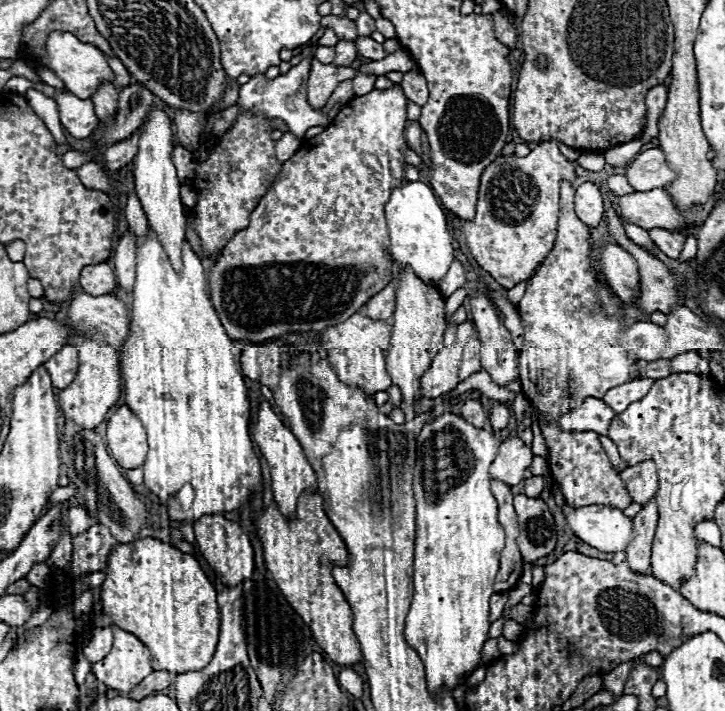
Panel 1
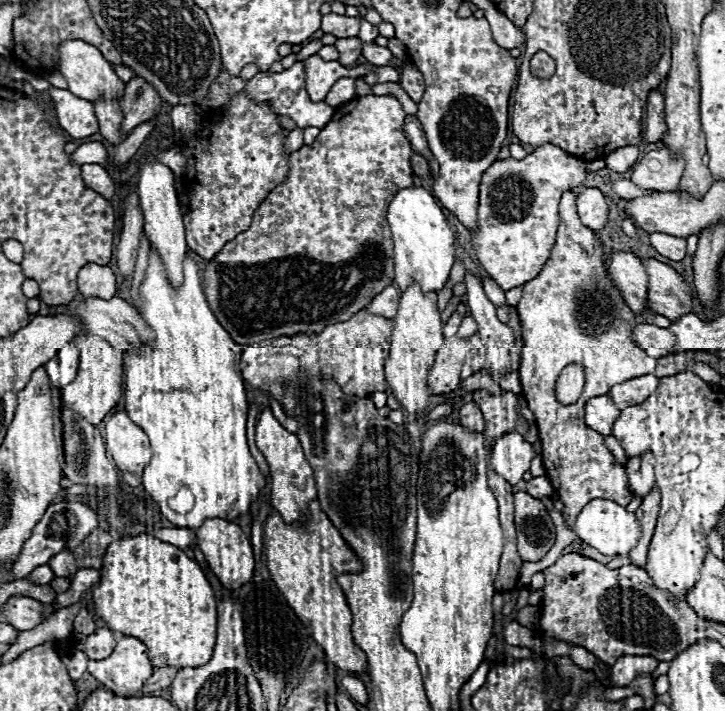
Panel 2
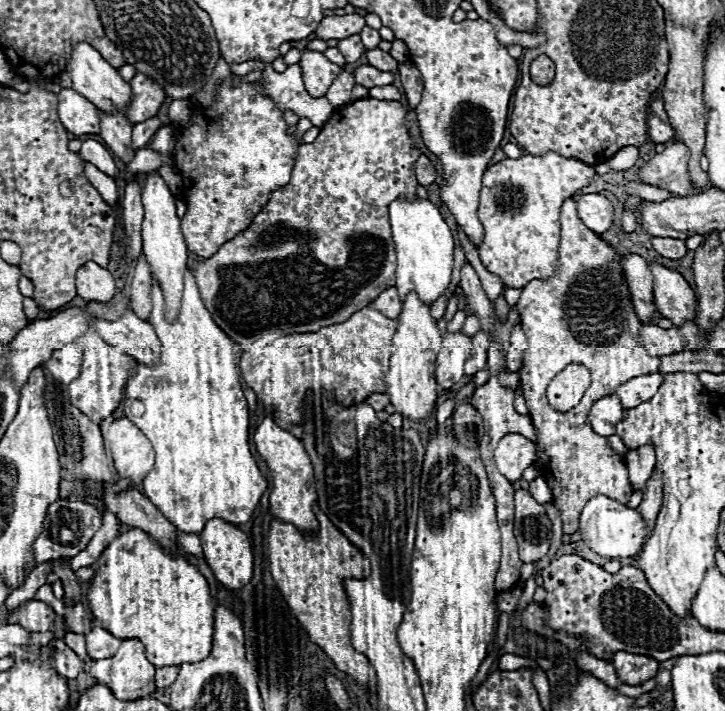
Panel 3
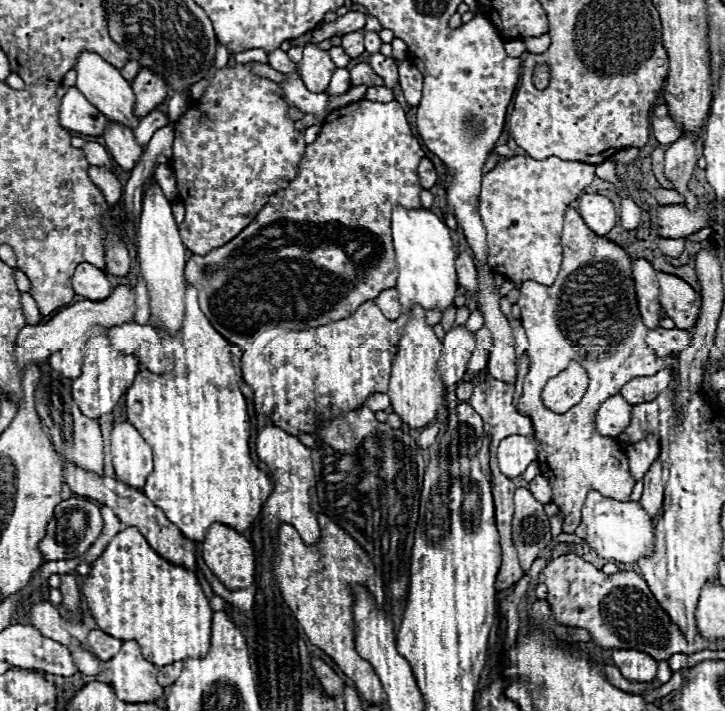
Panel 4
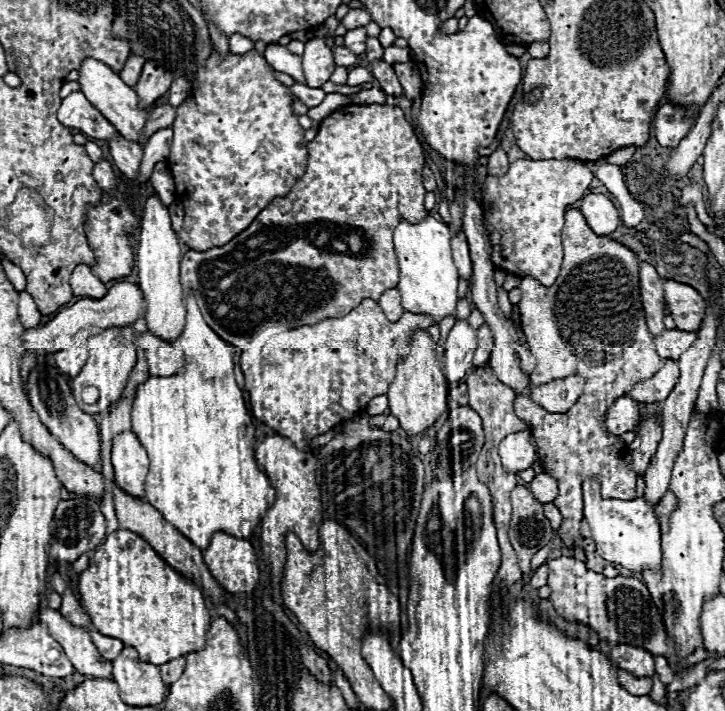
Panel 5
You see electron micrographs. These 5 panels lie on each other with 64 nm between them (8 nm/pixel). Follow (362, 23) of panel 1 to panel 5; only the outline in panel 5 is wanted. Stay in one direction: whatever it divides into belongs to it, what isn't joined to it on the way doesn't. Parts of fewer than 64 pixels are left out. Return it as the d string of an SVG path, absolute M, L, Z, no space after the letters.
M368 36L368 40L366 40L366 56L368 56L368 60L374 62L376 58L382 58L382 52L384 52L384 48L382 48L382 44L378 42L378 38Z

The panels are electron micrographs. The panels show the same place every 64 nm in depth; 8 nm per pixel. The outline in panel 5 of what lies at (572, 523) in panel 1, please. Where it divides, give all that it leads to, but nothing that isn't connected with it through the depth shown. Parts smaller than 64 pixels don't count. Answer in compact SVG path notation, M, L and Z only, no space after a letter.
M596 480L584 482L584 518L590 524L590 538L596 544L596 552L612 562L620 564L632 572L642 572L644 568L662 568L662 548L660 548L660 524L652 506L644 498L634 500L614 500L600 498L600 486Z

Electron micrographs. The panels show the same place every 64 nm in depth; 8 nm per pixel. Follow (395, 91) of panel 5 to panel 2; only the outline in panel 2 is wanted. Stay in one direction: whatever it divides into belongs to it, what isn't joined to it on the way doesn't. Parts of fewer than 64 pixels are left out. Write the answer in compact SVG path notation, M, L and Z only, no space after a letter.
M364 42L362 44L362 56L370 62L370 64L376 64L376 66L386 66L392 58L390 50L384 48L384 46L378 46L374 42Z

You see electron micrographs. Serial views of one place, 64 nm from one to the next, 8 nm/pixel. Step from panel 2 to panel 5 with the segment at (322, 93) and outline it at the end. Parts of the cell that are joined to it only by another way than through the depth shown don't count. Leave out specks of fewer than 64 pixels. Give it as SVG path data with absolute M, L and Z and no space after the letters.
M312 38L306 42L304 56L302 56L302 68L306 84L312 88L322 88L334 72L334 58L332 50L324 44L324 38Z

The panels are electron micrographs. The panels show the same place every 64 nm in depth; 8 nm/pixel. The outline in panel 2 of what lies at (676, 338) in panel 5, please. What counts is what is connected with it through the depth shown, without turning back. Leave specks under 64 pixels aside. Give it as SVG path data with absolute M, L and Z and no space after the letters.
M638 324L632 330L632 340L652 358L664 358L674 348L674 334L656 324Z

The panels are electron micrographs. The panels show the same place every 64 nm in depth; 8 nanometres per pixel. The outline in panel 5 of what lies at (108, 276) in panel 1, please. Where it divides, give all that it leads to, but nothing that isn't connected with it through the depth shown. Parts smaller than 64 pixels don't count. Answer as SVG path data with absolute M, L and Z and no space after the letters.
M78 264L70 276L70 284L72 284L72 292L74 296L86 296L86 298L102 298L108 288L106 284L96 278L96 274L92 272L92 268L88 264Z

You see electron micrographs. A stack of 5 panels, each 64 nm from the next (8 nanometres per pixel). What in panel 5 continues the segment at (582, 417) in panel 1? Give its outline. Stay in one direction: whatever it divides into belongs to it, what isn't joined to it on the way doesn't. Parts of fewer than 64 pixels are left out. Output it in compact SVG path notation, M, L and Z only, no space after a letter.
M628 396L616 398L612 406L608 408L608 414L604 414L604 428L608 434L622 436L624 432L632 430L638 420L638 402L634 402Z

